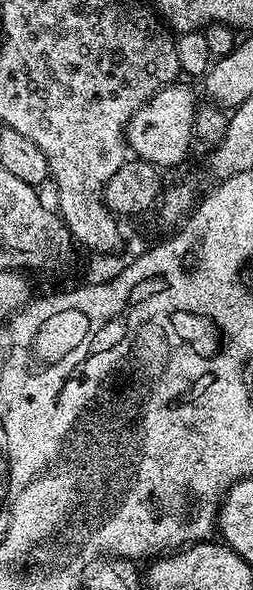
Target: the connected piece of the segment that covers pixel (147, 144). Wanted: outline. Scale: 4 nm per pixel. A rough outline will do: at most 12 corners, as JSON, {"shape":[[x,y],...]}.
{"shape":[[172,83],[126,127],[130,152],[156,168],[179,164],[199,106]]}

